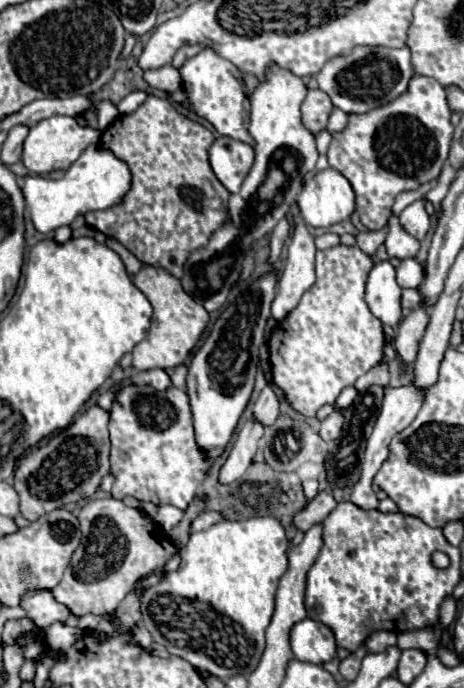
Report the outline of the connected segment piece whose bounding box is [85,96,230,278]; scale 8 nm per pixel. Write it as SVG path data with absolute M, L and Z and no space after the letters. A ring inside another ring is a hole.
M147 96L147 100L135 112L119 116L101 134L101 146L113 150L121 160L127 160L133 176L131 190L123 198L123 204L109 208L107 212L87 212L85 224L109 238L119 240L131 254L137 256L139 262L163 268L165 272L179 278L183 274L183 260L187 258L187 252L207 244L211 232L215 232L215 228L227 220L230 193L216 178L207 160L207 150L213 140L215 138L211 130L177 112L167 98Z

